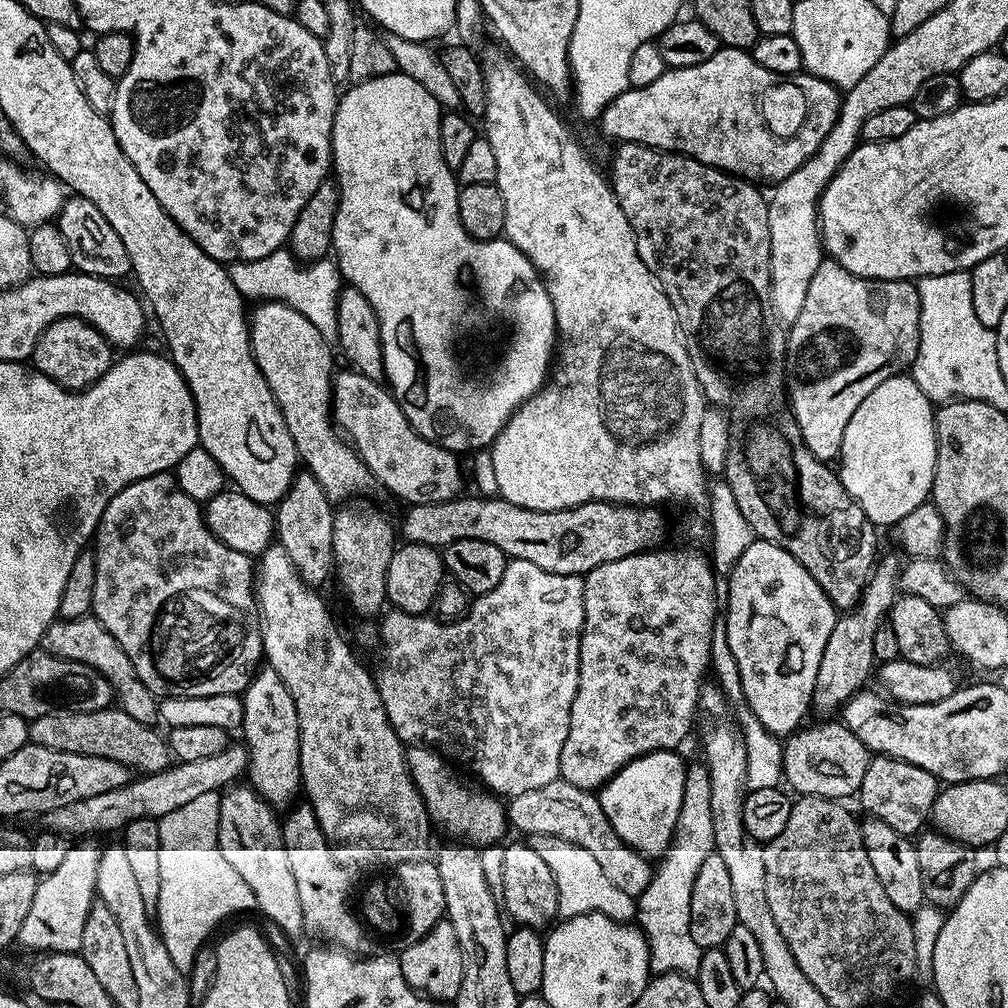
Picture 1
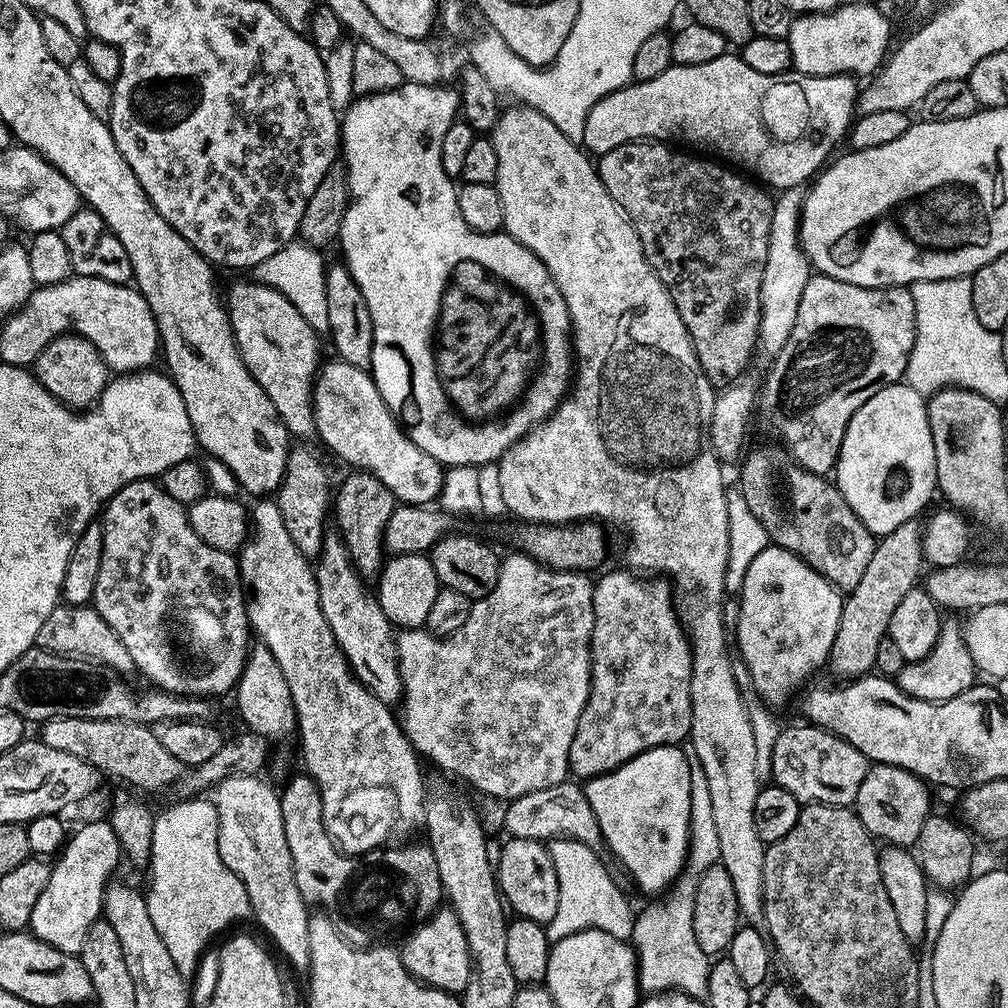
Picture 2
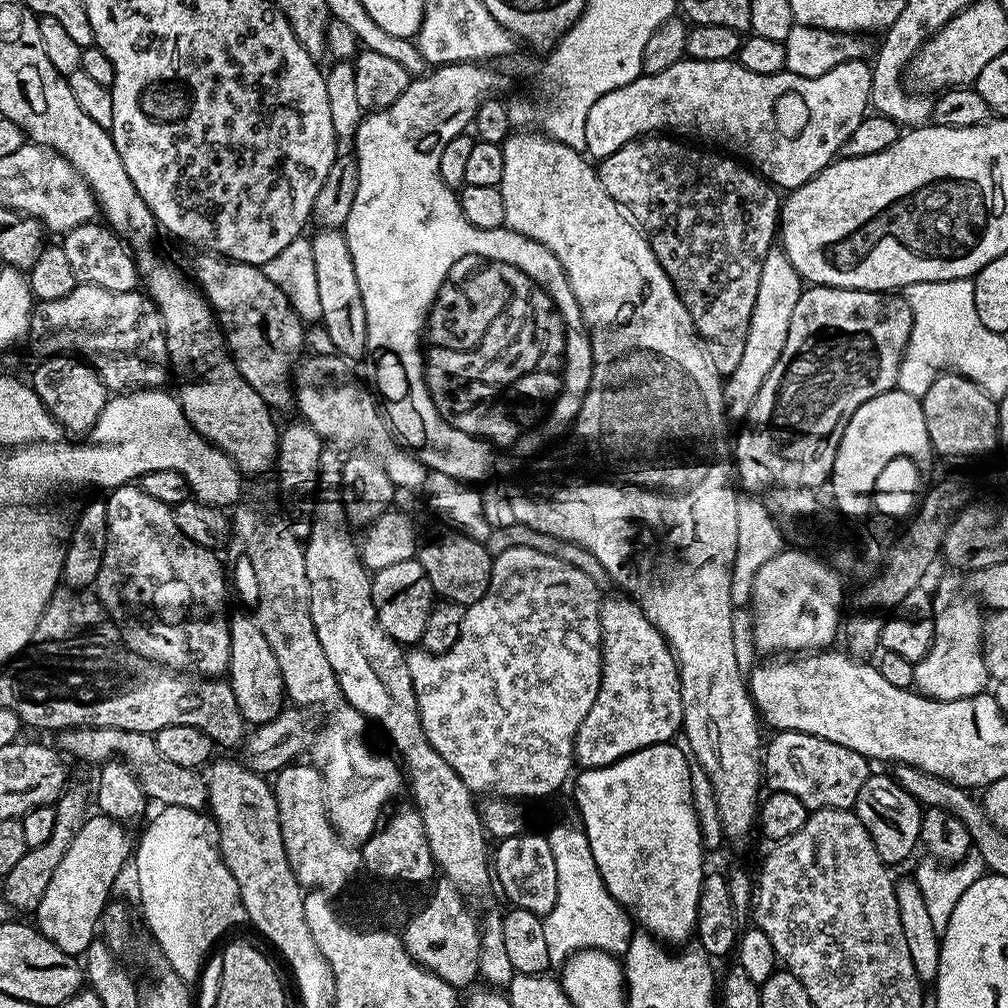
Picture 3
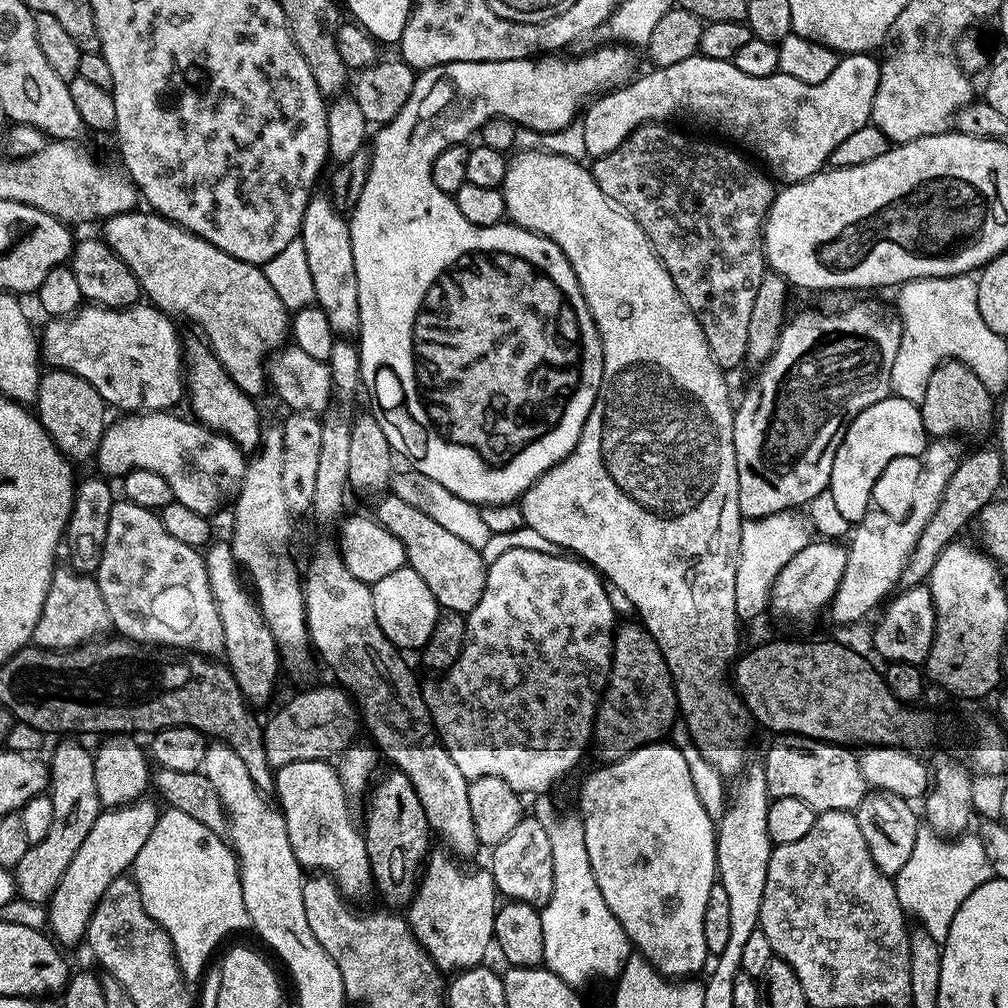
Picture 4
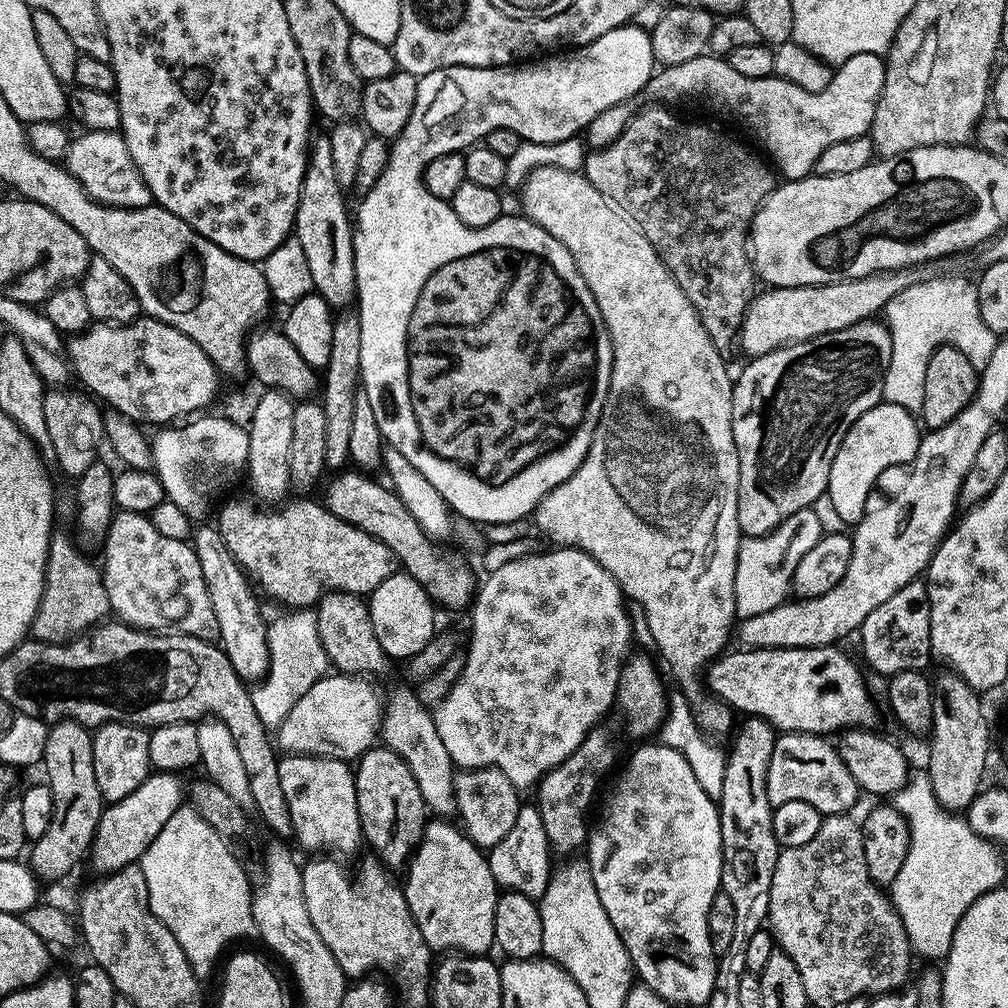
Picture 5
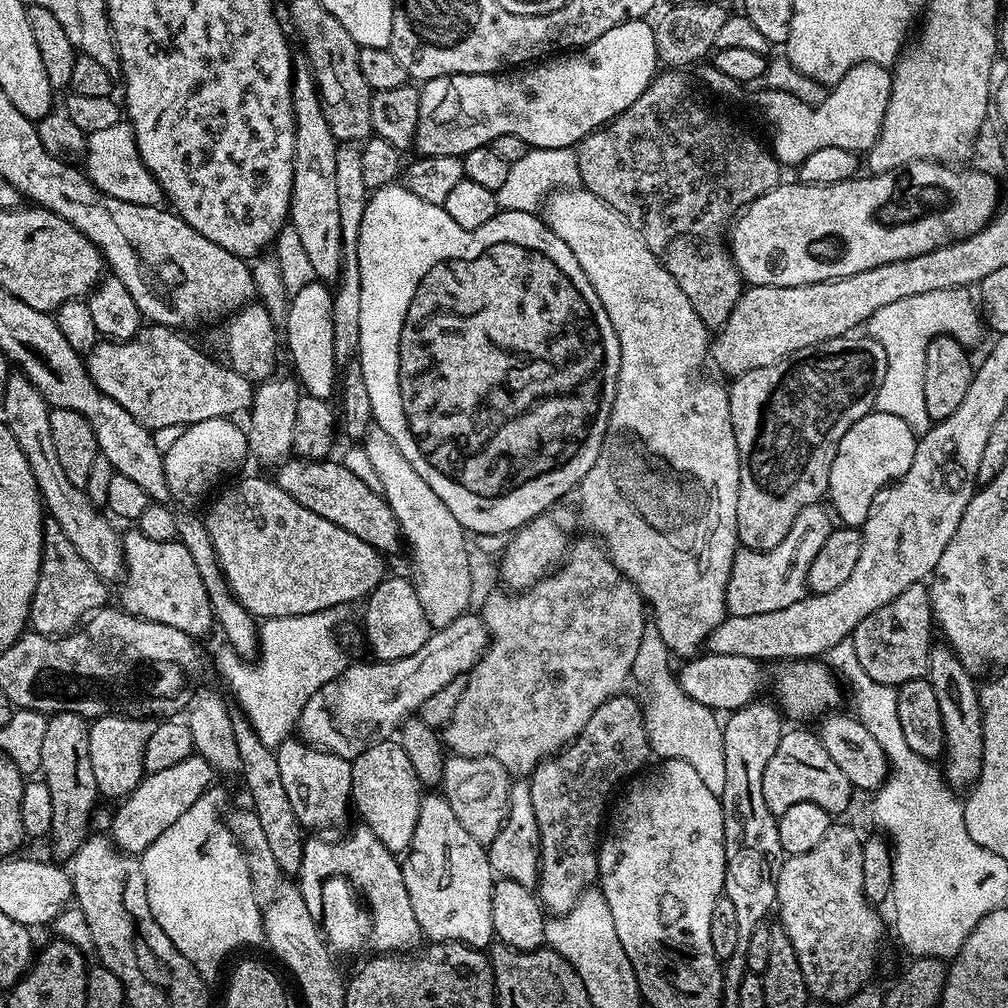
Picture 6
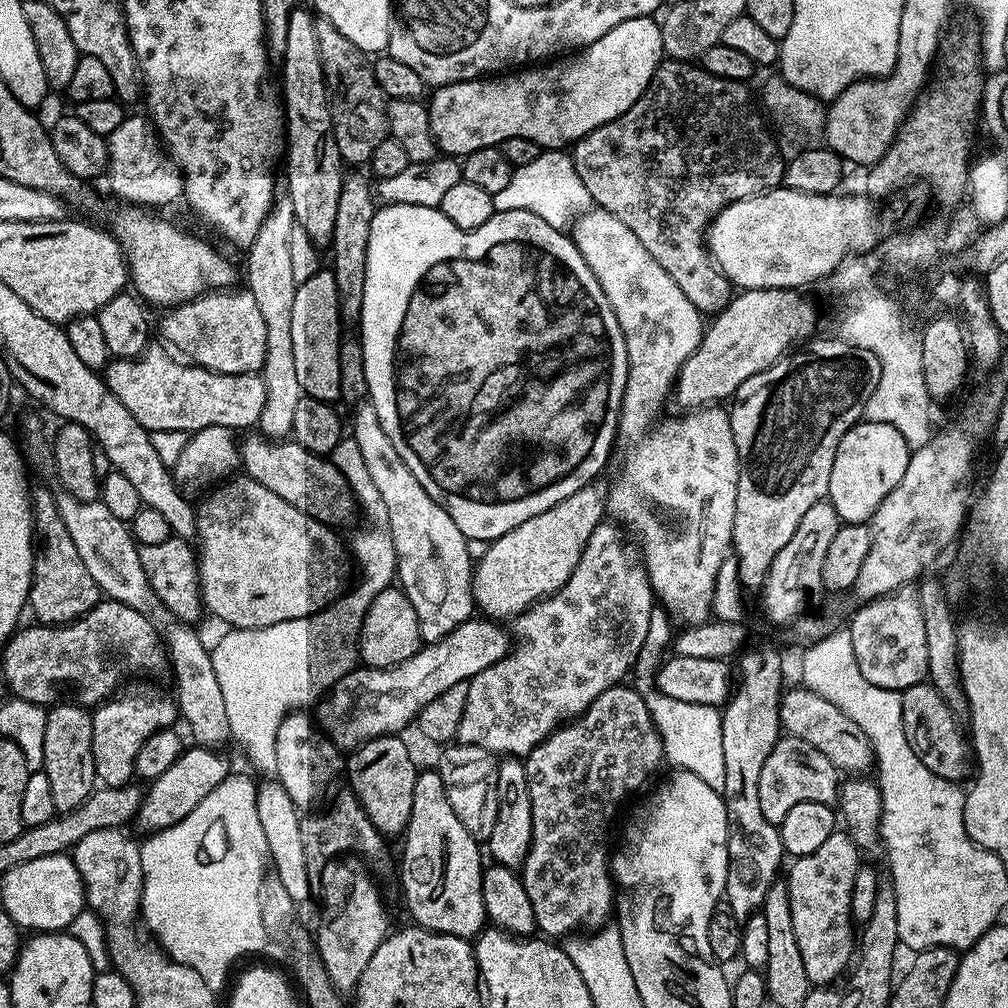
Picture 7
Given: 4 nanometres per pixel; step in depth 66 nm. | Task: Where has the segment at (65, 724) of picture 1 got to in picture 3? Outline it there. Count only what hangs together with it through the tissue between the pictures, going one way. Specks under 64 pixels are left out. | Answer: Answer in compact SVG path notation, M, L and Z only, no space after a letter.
M65 728L59 736L59 751L64 754L69 752L76 760L85 760L93 766L102 765L107 760L123 760L138 778L149 801L156 803L157 800L157 805L182 806L195 812L209 807L208 782L205 773L169 762L158 750L155 735L117 728Z

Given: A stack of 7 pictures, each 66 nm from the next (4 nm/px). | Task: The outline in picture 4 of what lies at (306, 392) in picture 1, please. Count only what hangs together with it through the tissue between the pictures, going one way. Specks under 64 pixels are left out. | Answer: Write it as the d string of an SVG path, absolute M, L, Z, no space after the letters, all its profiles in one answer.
M151 210L111 216L109 220L103 221L102 228L102 238L114 250L114 254L118 254L118 258L130 266L134 278L138 278L141 293L147 299L148 296L152 299L149 300L151 307L160 309L177 321L189 320L194 327L200 328L199 335L212 349L229 378L246 395L260 398L266 389L266 365L273 353L285 347L290 336L290 310L282 306L282 298L274 294L274 286L270 286L263 267L242 262L218 250L218 246Z

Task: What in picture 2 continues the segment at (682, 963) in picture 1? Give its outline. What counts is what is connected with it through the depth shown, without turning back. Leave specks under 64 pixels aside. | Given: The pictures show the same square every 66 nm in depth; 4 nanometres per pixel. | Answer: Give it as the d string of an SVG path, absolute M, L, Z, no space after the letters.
M691 742L683 745L686 762L690 762L690 834L688 835L688 857L680 877L672 887L653 904L635 913L631 945L636 950L636 976L640 979L640 990L644 994L658 992L685 992L688 996L703 998L706 982L712 969L710 957L701 950L694 938L694 894L698 890L698 878L720 863L718 830L714 823L710 786L706 783L706 770L702 770L702 758Z

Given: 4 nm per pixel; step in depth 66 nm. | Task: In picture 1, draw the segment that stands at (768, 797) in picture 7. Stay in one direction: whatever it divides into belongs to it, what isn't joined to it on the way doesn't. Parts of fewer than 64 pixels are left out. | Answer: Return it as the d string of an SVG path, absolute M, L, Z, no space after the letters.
M842 722L820 723L824 724L816 724L813 728L801 727L783 741L783 779L786 781L787 787L800 796L821 796L827 800L844 802L849 799L847 796L855 797L859 793L862 778L866 778L866 766L870 753L867 746L858 738L858 734L851 732Z

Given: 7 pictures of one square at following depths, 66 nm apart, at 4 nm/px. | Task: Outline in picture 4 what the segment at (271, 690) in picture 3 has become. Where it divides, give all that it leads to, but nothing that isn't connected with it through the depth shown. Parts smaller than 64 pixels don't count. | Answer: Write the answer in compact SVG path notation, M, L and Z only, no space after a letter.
M227 539L218 540L207 545L203 557L212 583L214 602L218 606L218 618L222 618L223 655L238 682L238 690L242 690L249 705L257 706L266 703L276 688L276 679L280 676L280 668L282 670L280 651L276 648L274 634L270 634L270 626L266 626L266 618L255 595L249 589L247 592L240 581L241 573L231 543Z

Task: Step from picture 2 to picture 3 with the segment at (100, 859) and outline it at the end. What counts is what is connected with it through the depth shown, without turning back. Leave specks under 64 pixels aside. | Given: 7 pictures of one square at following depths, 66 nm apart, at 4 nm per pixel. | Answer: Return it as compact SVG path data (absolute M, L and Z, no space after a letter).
M103 814L89 815L84 821L82 830L70 844L70 850L62 856L58 870L54 870L54 878L50 878L50 886L46 886L46 895L36 907L34 913L35 927L46 938L54 942L66 954L80 958L89 948L92 941L97 939L100 917L104 914L104 907L110 903L108 896L124 863L129 863L134 852L134 840L128 837L123 823L111 820Z

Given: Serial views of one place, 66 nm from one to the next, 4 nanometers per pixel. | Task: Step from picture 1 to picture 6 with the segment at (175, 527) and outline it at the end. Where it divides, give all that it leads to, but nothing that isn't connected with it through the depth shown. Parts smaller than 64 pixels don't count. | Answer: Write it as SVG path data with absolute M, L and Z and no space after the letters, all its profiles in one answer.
M135 530L125 531L122 539L128 584L119 585L119 607L144 620L174 626L174 630L182 630L193 638L201 638L214 628L212 607L206 586L202 586L202 574L198 574L198 566L194 566L194 558L190 558L190 550L186 550L184 544L177 539L154 542Z

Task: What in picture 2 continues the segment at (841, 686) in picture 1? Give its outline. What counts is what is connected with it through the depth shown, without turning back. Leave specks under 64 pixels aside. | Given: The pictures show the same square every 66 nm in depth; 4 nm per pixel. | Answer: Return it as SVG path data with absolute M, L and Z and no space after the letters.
M909 518L898 526L898 530L883 533L877 539L874 554L870 554L870 562L858 586L844 596L842 618L838 618L838 634L834 634L834 646L828 655L827 667L832 668L834 675L841 676L841 681L858 680L875 669L878 646L888 635L890 618L894 618L898 602L902 602L902 598L917 587L921 579L920 567L925 567L925 564L924 537L919 519Z

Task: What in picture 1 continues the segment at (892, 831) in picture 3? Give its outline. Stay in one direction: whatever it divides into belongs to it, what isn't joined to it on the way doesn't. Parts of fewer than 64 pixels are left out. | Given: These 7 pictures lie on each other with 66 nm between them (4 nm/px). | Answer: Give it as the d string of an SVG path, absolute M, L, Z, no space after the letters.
M876 754L866 766L866 778L862 778L858 801L871 819L886 822L886 826L898 830L898 834L912 838L925 827L924 823L929 823L937 791L936 776L922 770L922 766L914 766L893 756Z

